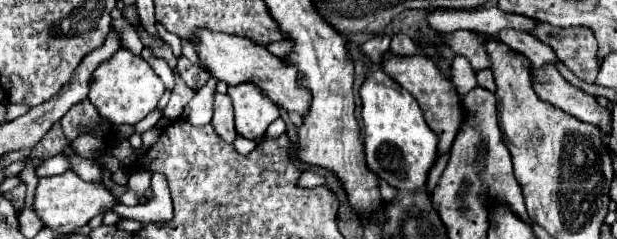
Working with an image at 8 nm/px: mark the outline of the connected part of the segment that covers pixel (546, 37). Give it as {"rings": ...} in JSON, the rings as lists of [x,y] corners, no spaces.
{"rings":[[[539,23],[533,35],[547,45],[553,45],[557,57],[585,83],[595,83],[595,75],[599,73],[599,43],[595,33],[589,27],[567,27],[557,29],[549,23]]]}

